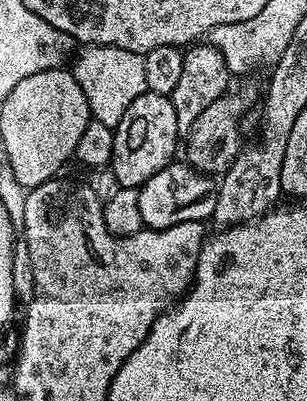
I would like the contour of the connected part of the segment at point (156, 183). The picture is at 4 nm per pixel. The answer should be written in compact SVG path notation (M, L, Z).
M173 163L162 167L146 183L140 186L138 207L142 211L145 226L150 229L165 229L187 221L207 222L216 206L218 185L207 173L200 173L187 163Z

